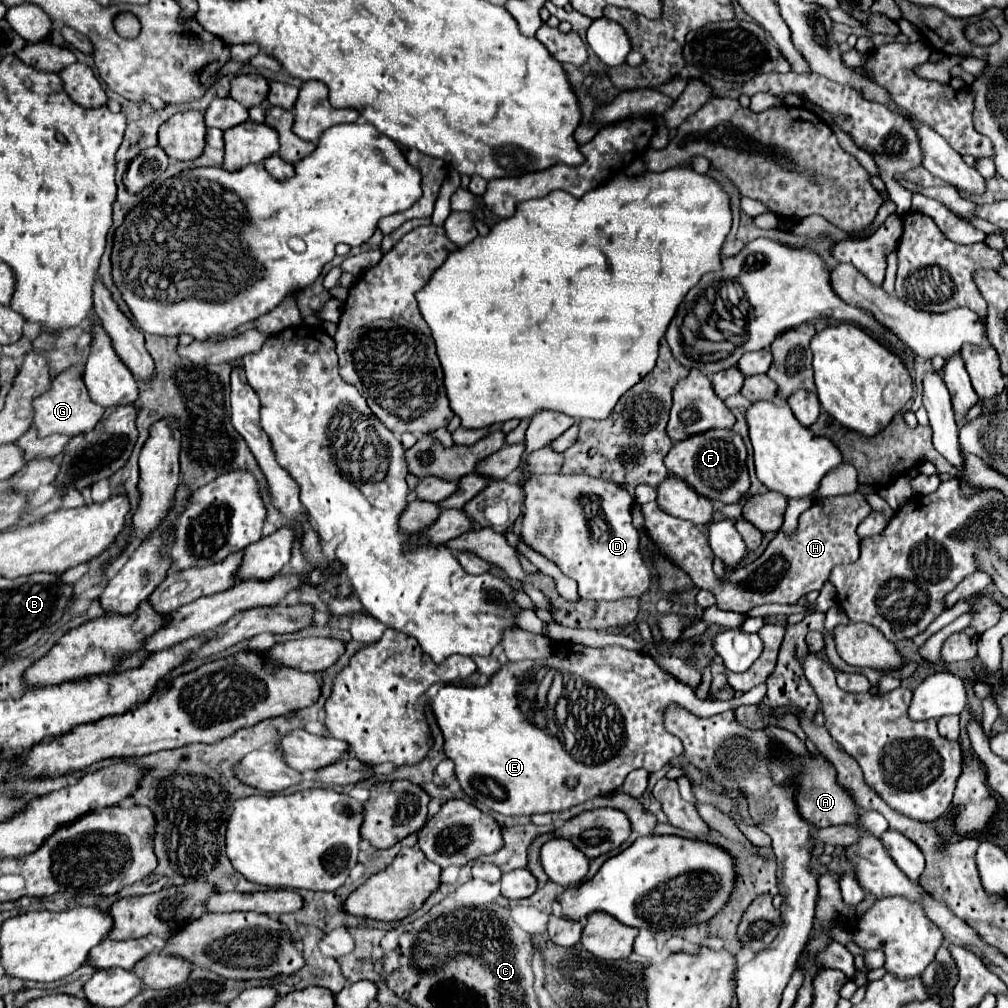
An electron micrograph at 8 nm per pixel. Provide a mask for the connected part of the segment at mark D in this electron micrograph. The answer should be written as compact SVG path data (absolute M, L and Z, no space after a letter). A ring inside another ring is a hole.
M550 475L528 477L524 485L524 517L520 539L578 583L582 599L616 601L622 597L642 597L650 591L652 573L646 557L640 551L640 533L632 525L630 493L616 481L596 479L590 475L572 475L572 479L550 479ZM578 495L598 499L598 521L588 519L584 511L570 511L582 507Z

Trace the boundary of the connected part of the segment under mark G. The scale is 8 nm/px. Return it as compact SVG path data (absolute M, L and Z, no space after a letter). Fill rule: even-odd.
M72 365L68 371L62 371L54 381L50 391L34 399L34 425L38 427L38 433L42 437L52 435L52 433L66 433L70 437L90 431L90 427L96 427L98 419L104 415L104 407L98 405L96 401L90 399L88 389L82 379L82 367Z

